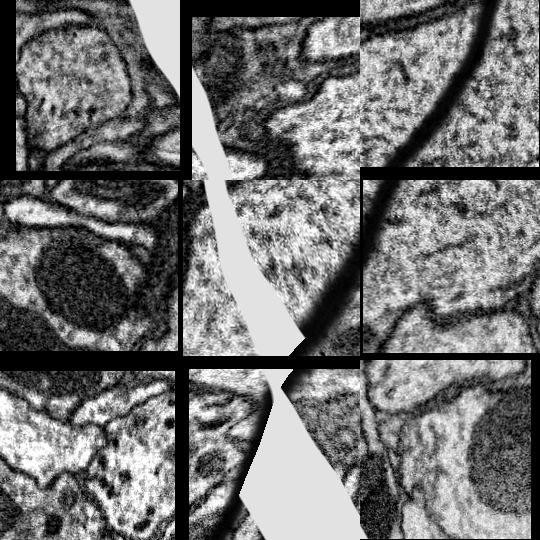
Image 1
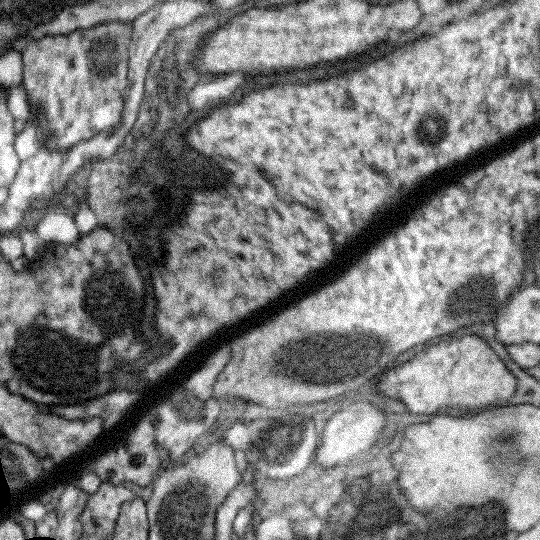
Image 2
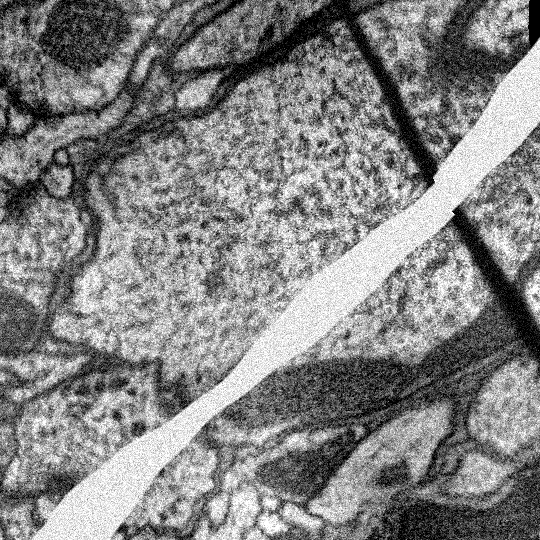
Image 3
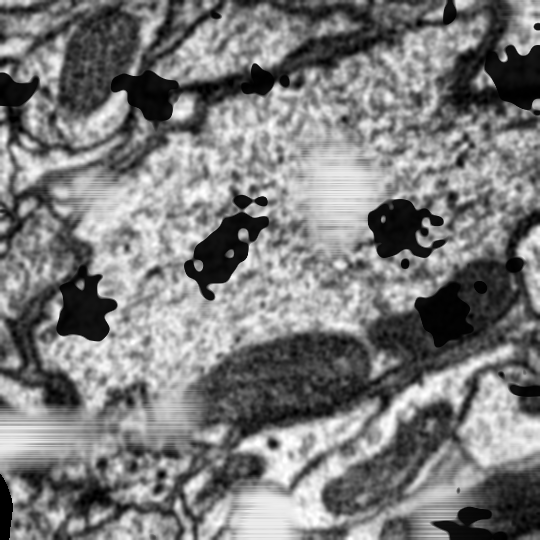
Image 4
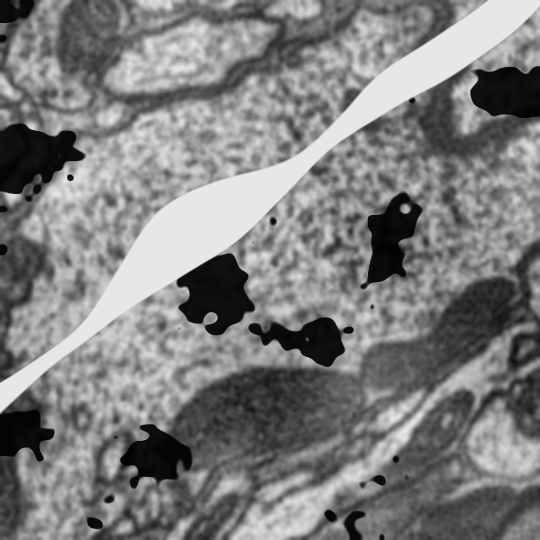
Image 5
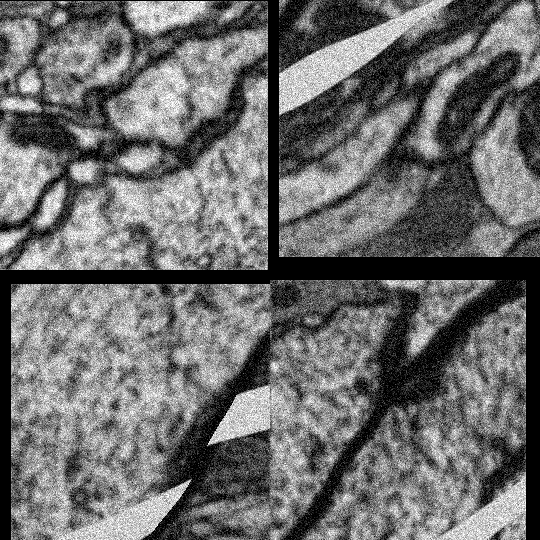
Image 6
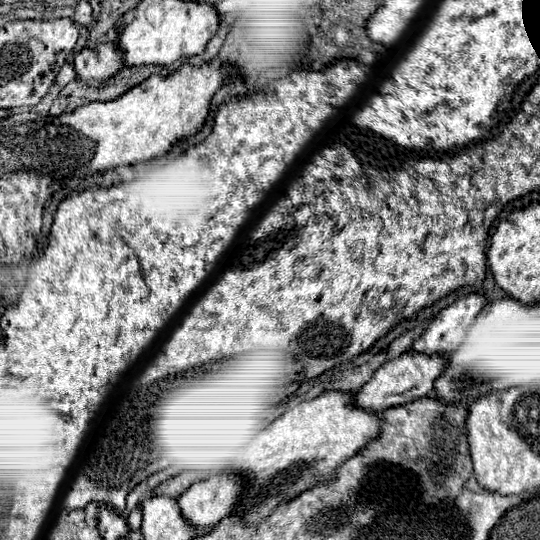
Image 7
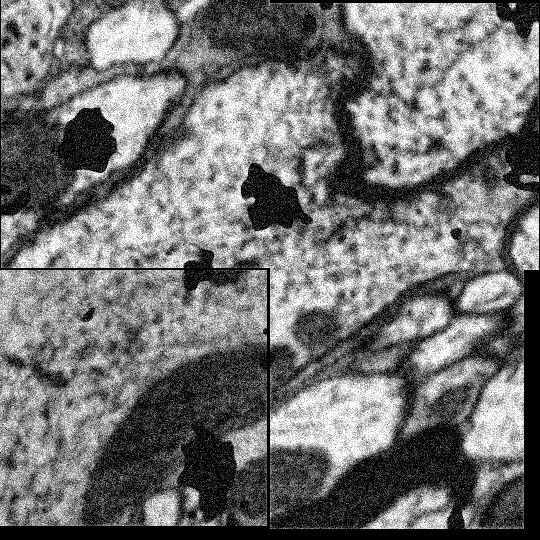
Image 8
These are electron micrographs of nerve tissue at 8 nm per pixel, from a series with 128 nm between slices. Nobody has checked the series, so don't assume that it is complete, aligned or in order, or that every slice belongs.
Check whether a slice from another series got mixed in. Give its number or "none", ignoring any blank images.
none

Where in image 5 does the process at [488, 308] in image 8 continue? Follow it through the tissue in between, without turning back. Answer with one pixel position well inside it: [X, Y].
[398, 411]

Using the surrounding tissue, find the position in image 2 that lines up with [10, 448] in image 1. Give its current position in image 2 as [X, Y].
[39, 442]

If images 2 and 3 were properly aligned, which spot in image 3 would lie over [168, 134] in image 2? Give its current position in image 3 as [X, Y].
[173, 121]

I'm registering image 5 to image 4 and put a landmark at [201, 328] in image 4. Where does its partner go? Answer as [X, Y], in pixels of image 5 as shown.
[216, 343]

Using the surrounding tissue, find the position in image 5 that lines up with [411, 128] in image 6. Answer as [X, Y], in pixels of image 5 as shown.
[419, 419]

